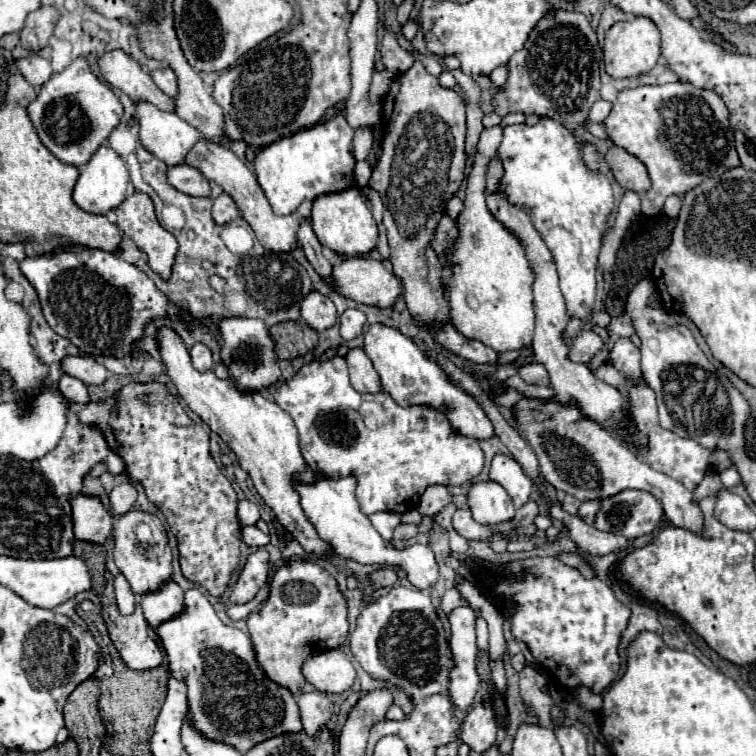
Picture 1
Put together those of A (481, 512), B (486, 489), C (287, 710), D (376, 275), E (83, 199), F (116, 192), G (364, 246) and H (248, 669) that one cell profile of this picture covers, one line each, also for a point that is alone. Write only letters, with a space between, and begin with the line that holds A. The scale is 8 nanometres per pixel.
A B
C H
D
E F
G

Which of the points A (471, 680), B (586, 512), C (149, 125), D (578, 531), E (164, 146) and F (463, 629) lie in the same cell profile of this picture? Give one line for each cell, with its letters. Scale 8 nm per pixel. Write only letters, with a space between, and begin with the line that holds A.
A F
B
C E
D

